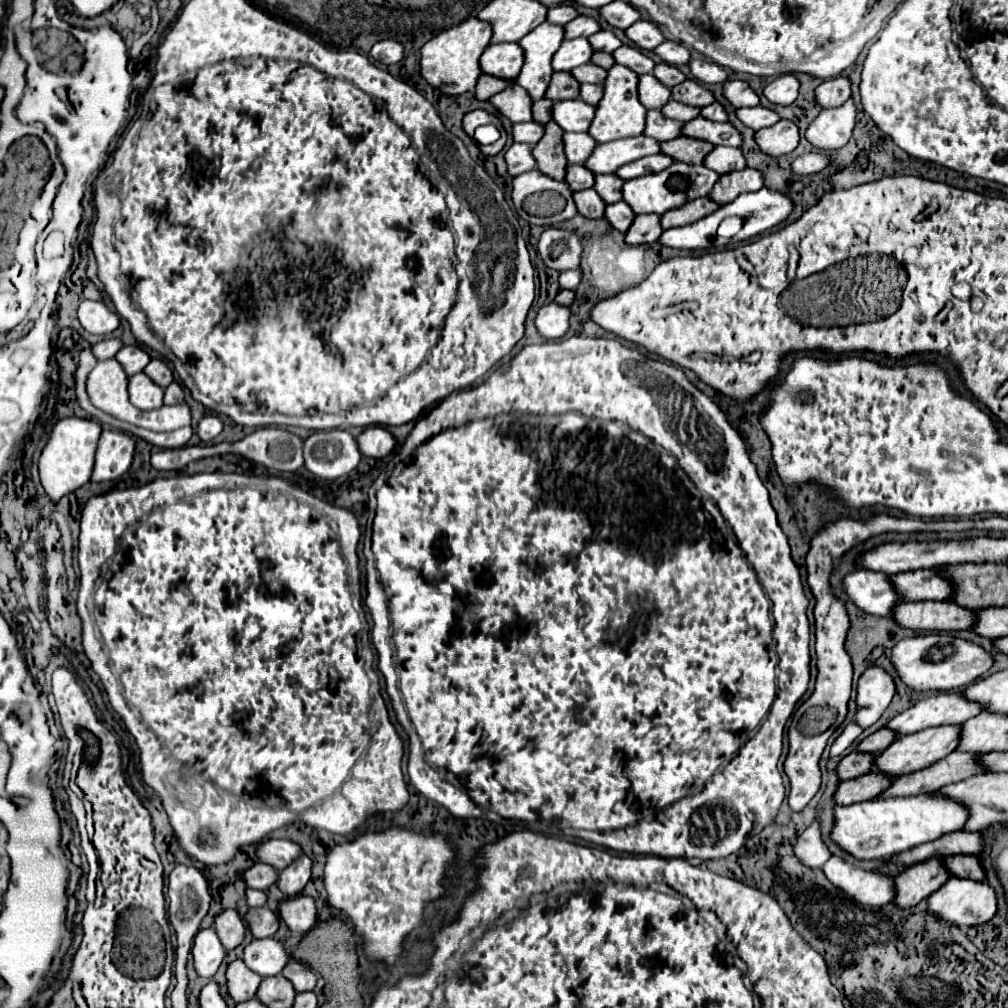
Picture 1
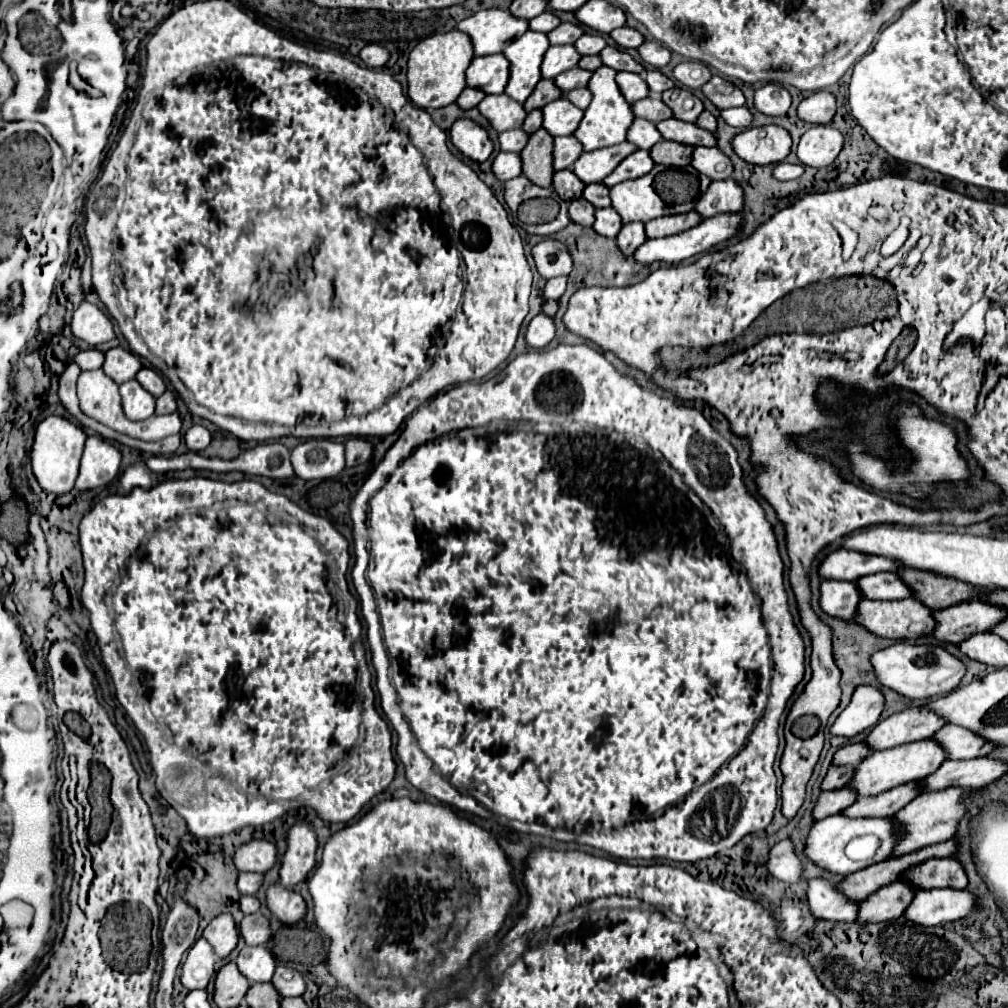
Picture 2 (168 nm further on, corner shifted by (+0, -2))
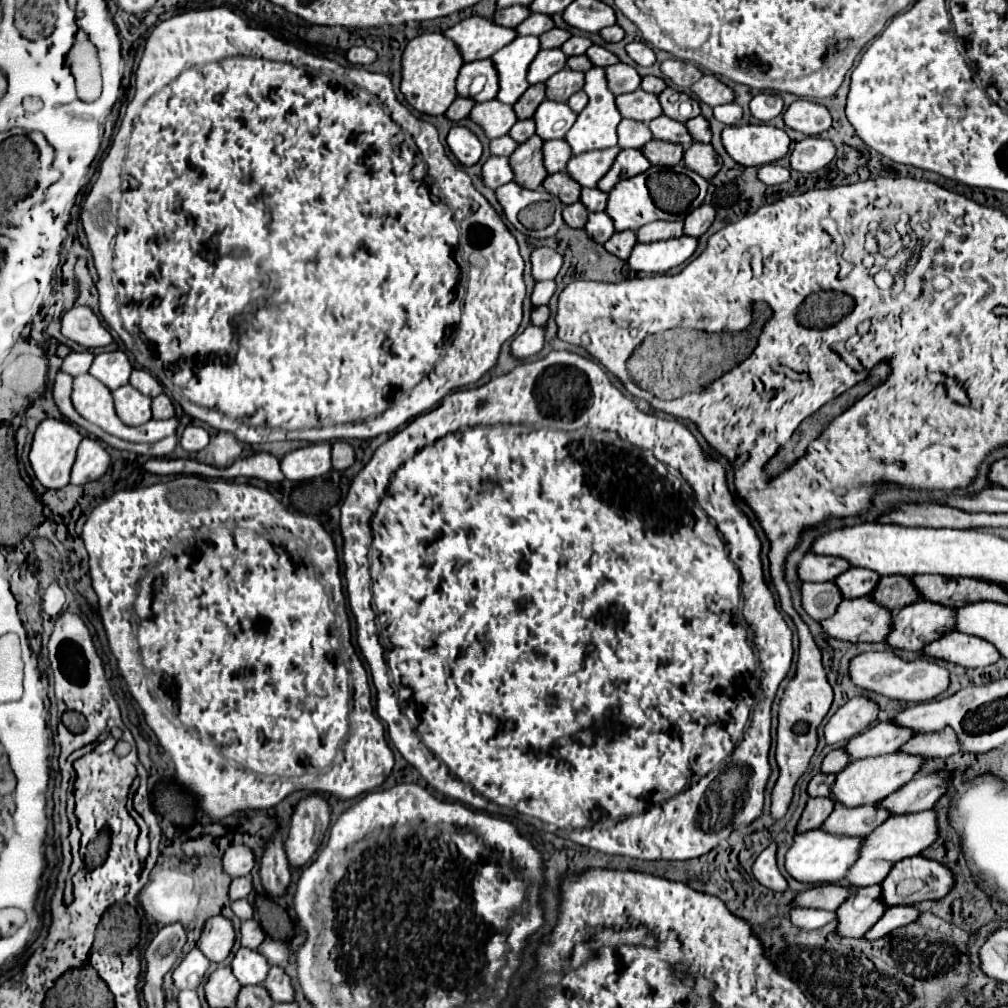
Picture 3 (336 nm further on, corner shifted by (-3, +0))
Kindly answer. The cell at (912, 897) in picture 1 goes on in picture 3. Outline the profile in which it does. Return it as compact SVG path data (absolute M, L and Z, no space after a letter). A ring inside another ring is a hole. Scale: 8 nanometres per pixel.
M878 884L856 888L846 898L846 902L836 910L838 916L836 934L842 938L862 938L866 928L874 926L882 912L886 912L886 906L882 904Z

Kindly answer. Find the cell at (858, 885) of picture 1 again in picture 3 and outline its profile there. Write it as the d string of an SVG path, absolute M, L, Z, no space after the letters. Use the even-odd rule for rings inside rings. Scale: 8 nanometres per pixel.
M808 908L790 910L790 922L802 930L816 930L834 920L834 912L818 912Z

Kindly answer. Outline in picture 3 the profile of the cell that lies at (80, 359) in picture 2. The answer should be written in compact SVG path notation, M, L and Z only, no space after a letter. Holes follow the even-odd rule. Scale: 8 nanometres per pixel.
M70 352L64 362L62 362L62 372L70 374L70 376L80 376L80 374L86 374L90 364L92 364L94 356L90 352Z

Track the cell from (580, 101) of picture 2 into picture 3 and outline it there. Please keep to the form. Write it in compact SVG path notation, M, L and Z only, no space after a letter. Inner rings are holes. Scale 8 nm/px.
M580 90L580 92L576 92L574 96L570 96L570 100L568 100L568 106L578 114L578 112L582 112L584 110L584 106L588 104L588 96Z

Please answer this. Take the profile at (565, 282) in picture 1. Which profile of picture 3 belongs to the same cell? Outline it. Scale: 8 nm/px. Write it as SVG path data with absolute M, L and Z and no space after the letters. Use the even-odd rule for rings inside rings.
M546 280L546 282L536 282L532 294L530 294L530 300L534 306L542 306L542 304L548 304L550 296L554 294L554 288L556 284L552 280Z

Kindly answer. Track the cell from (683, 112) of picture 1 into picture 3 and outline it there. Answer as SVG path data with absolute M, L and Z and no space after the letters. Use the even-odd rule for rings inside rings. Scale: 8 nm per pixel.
M640 88L630 94L616 96L616 106L618 106L618 112L622 118L630 118L630 120L641 121L645 124L662 114L658 96L646 94Z

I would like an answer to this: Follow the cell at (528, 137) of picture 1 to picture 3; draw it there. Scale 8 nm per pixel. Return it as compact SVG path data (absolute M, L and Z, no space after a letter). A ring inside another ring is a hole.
M502 136L502 138L496 138L490 142L490 154L492 156L510 156L516 146L518 144L514 140L510 140L508 136Z

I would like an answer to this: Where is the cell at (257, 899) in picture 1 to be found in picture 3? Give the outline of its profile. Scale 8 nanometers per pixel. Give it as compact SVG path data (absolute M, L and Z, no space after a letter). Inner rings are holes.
M236 900L236 902L230 904L230 908L232 908L232 912L234 912L240 920L250 920L250 918L254 916L254 908L252 908L252 904L250 904L248 900Z

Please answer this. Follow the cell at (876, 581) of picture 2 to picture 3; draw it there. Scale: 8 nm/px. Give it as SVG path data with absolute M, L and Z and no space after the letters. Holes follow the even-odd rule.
M848 568L846 572L842 572L842 576L834 578L834 584L838 584L842 598L862 598L870 594L870 588L874 588L878 580L880 576L866 572L866 568Z

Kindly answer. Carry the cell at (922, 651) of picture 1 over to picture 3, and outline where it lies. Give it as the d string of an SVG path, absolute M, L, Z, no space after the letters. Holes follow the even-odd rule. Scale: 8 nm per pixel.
M888 650L888 652L866 652L866 654L860 654L860 656L854 656L850 660L848 674L850 674L850 680L856 686L860 686L864 690L870 690L870 692L876 692L876 694L882 694L886 698L904 700L904 702L934 700L950 684L948 672L942 666L934 664L932 660L918 658L918 660L906 662L906 660L898 658L892 650Z

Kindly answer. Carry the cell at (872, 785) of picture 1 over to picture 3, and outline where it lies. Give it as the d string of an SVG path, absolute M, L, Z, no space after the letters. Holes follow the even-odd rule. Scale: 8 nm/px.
M810 798L798 820L796 832L802 834L802 832L818 830L822 826L822 822L830 816L832 810L834 810L834 802L830 798Z

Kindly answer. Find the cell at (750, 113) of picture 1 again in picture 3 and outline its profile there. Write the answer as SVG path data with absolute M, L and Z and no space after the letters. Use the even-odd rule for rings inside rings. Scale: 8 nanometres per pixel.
M734 102L716 106L714 108L714 118L718 122L724 122L726 126L736 126L740 122L740 118L742 118L742 108L738 104L734 104Z

